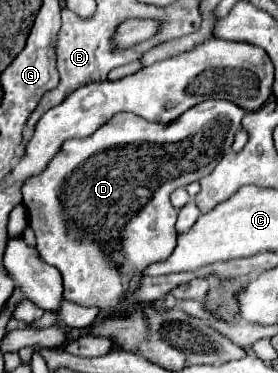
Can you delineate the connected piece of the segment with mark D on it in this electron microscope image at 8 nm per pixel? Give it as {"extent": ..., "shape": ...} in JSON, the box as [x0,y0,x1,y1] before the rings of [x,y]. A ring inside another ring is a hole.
{"extent":[22,100,246,316],"shape":[[[210,100],[210,102],[200,102],[198,106],[192,106],[190,110],[186,110],[180,118],[176,118],[174,122],[170,124],[154,124],[154,122],[146,122],[144,118],[136,116],[136,114],[128,114],[128,112],[122,112],[122,114],[116,114],[106,126],[102,126],[100,130],[96,130],[92,136],[88,138],[72,138],[72,140],[66,140],[60,148],[60,152],[52,158],[50,166],[34,176],[34,178],[28,178],[22,186],[22,194],[24,194],[24,206],[28,208],[28,222],[30,222],[30,228],[34,230],[36,234],[36,250],[40,252],[40,258],[46,262],[46,264],[52,264],[60,270],[62,274],[62,280],[64,280],[64,298],[68,302],[74,302],[78,306],[96,306],[102,314],[106,316],[116,316],[116,314],[124,314],[128,308],[132,308],[136,304],[134,300],[134,292],[140,288],[140,282],[142,282],[142,274],[144,270],[154,264],[154,262],[162,262],[166,260],[172,250],[176,248],[176,230],[174,230],[174,224],[176,224],[176,208],[170,204],[170,194],[180,188],[182,184],[190,184],[194,180],[200,180],[202,176],[210,174],[210,170],[214,170],[214,166],[220,162],[220,158],[224,154],[230,152],[230,146],[232,146],[232,140],[234,140],[234,134],[240,130],[240,120],[246,112],[232,104],[232,102],[226,102],[226,100]]]}

